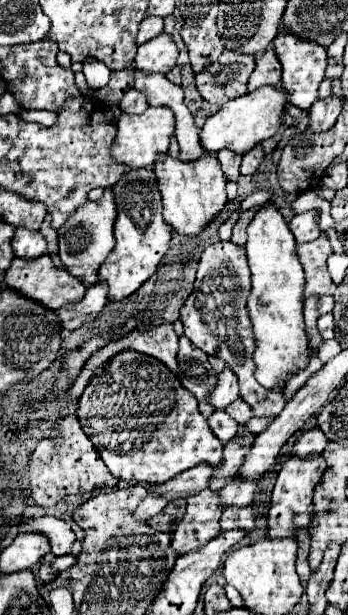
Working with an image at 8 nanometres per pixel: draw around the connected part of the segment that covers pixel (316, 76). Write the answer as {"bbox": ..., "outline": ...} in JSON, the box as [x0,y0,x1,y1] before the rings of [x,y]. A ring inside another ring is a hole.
{"bbox":[273,29,327,111],"outline":[[[283,29],[275,37],[273,47],[277,47],[277,59],[283,65],[281,87],[289,93],[289,103],[307,111],[317,101],[317,89],[327,69],[327,51],[321,45],[311,45],[311,41],[299,41],[299,37],[289,37],[289,33],[283,33]]]}

